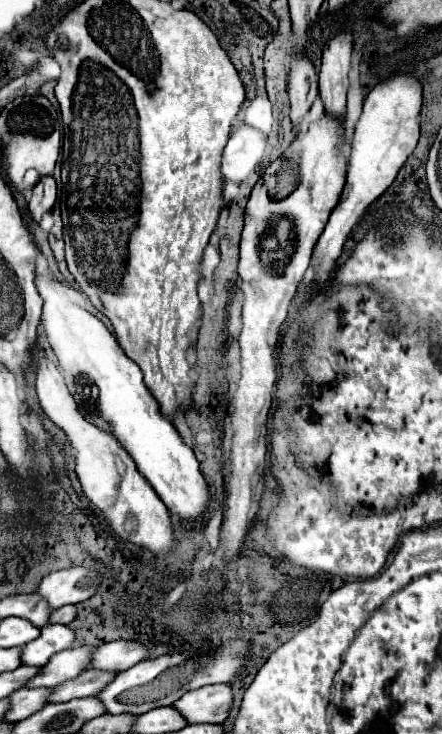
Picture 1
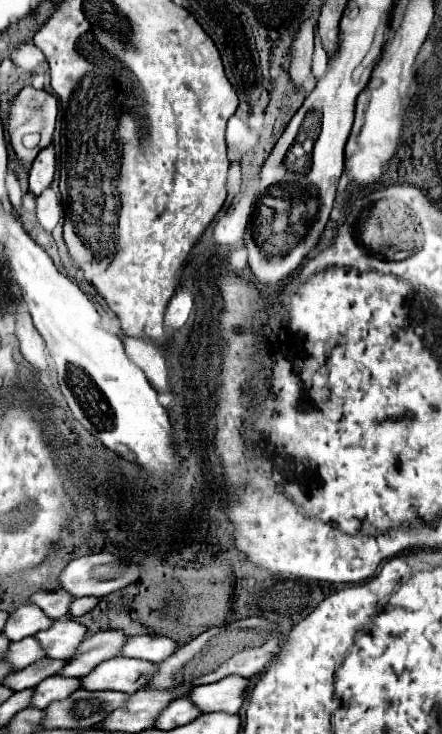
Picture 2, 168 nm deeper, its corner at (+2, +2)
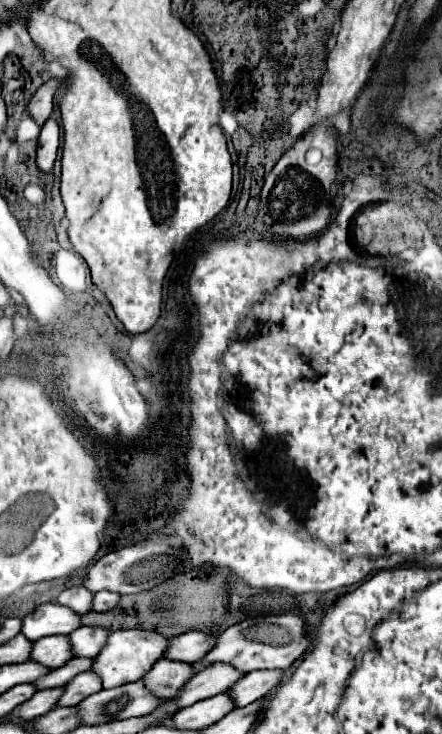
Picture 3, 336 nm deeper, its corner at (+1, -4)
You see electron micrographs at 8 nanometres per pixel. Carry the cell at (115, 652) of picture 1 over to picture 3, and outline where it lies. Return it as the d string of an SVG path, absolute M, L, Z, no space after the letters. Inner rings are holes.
M188 631L170 639L164 651L164 659L192 663L192 661L198 661L204 653L208 653L212 645L214 645L214 637L200 631Z

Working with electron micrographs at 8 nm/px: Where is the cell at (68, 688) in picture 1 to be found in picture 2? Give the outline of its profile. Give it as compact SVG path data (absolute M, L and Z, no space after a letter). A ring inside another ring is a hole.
M115 657L97 665L87 677L81 677L83 689L103 691L115 689L133 695L137 689L143 689L143 683L155 675L155 665L143 659Z

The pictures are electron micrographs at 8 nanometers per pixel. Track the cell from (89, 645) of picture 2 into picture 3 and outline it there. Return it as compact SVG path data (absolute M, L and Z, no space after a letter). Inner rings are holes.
M142 629L114 631L108 635L108 641L100 649L100 653L94 657L92 673L96 673L102 679L104 689L138 681L144 675L144 669L148 669L148 665L152 665L160 659L160 653L164 653L166 645L168 645L168 639L156 631L142 631Z

